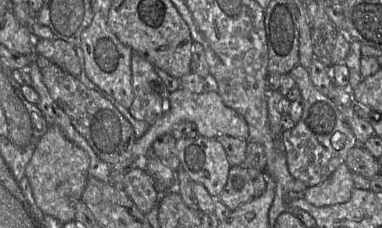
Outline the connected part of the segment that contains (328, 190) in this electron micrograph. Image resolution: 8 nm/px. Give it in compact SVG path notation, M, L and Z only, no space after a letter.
M344 162L324 182L308 187L303 198L317 207L345 203L350 199L354 187L352 172Z

